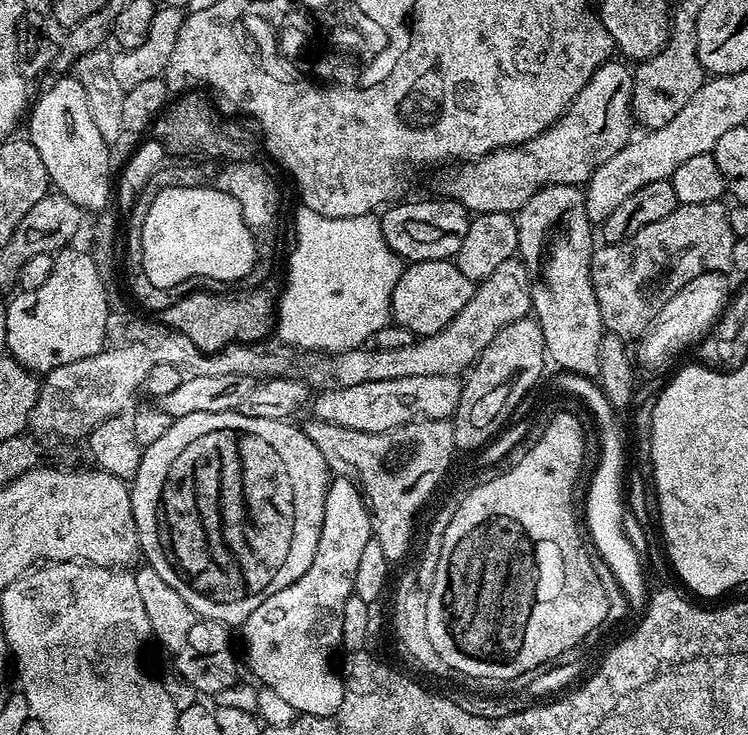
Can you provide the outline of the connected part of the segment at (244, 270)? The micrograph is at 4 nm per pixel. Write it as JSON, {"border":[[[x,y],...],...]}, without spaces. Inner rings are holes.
{"border":[[[211,186],[167,188],[158,194],[158,198],[154,198],[154,202],[150,202],[150,210],[146,210],[146,222],[142,222],[142,266],[144,267],[146,278],[150,278],[150,282],[155,288],[184,286],[187,280],[240,280],[243,276],[251,277],[256,267],[257,259],[258,244],[254,239],[252,229],[244,221],[244,215],[238,206],[238,202],[234,202],[234,198],[230,198],[230,194],[226,194],[222,190]]]}

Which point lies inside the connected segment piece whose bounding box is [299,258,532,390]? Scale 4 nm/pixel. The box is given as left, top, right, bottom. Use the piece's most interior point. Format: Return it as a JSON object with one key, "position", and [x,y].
{"position":[506,296]}

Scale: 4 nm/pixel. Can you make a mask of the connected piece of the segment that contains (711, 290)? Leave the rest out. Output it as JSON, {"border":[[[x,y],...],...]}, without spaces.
{"border":[[[707,272],[692,278],[678,293],[662,306],[654,321],[637,341],[638,350],[634,356],[639,369],[648,374],[656,374],[666,369],[674,356],[709,335],[714,323],[724,314],[732,296],[732,282],[725,272]]]}

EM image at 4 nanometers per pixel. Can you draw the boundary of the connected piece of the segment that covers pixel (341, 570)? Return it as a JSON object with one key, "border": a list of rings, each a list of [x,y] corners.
{"border":[[[336,476],[326,490],[326,510],[322,518],[322,534],[316,537],[316,553],[314,562],[310,562],[310,570],[298,578],[298,582],[290,582],[278,594],[270,594],[254,614],[250,614],[242,625],[244,644],[248,647],[246,668],[257,676],[261,685],[274,690],[301,716],[333,716],[344,701],[345,681],[332,669],[332,651],[341,647],[342,610],[346,610],[346,598],[353,596],[352,583],[358,570],[358,562],[366,542],[374,539],[372,535],[372,517],[364,496],[356,489],[354,482],[345,476]]]}

